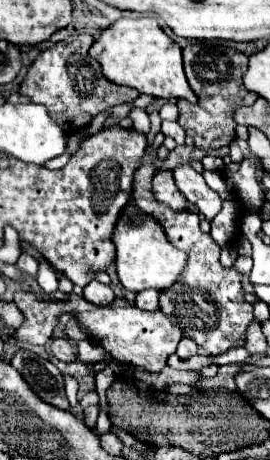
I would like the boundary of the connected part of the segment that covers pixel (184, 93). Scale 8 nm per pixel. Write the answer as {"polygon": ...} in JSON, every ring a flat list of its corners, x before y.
{"polygon":[[154,17,140,19,118,19,114,25,106,27,104,33,94,41,90,55,102,65,102,73,108,81,116,85,126,85,138,93,162,97,162,99,186,99,196,103,198,97,192,93,184,69,182,69,182,49,174,43,158,25]]}

